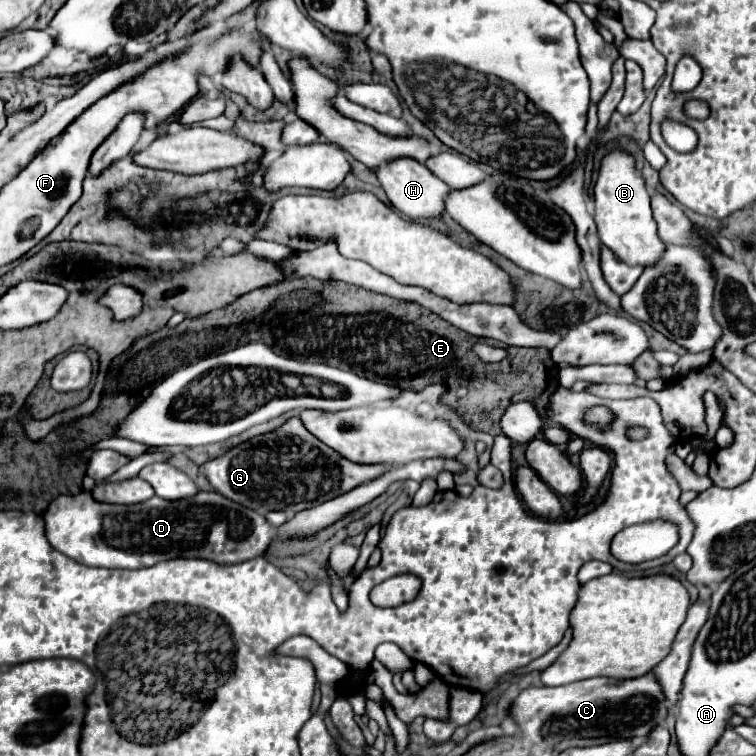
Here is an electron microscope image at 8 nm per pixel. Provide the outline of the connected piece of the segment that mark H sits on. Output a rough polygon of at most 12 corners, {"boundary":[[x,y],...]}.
{"boundary":[[418,160],[374,168],[390,202],[410,218],[444,212],[450,190]]}

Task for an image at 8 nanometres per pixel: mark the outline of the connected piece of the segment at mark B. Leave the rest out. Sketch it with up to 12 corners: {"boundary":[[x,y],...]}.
{"boundary":[[624,150],[594,186],[600,240],[622,262],[662,252],[650,194]]}

